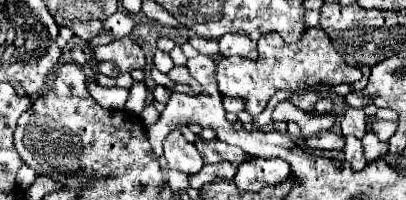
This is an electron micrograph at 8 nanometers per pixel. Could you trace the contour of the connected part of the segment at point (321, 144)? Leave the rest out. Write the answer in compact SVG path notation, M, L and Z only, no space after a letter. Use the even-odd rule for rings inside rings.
M334 130L316 132L306 140L308 148L314 148L314 150L344 150L344 142L346 142L344 136Z

